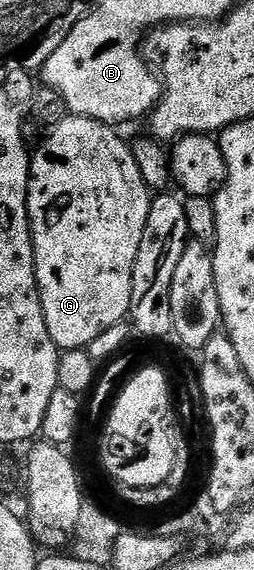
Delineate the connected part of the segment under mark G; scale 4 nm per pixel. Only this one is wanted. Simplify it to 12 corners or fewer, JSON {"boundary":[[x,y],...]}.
{"boundary":[[68,115],[27,214],[45,327],[86,349],[131,311],[152,190]]}

